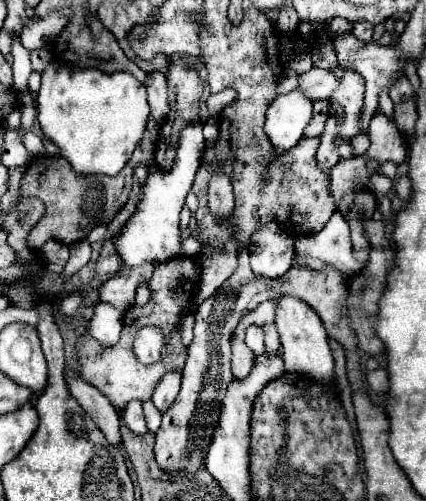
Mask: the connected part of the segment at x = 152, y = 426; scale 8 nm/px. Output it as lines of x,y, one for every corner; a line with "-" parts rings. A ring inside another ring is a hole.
152,401
142,403
144,405
144,415
146,415
146,423
148,423
148,431
156,433
160,427
160,411
154,407

